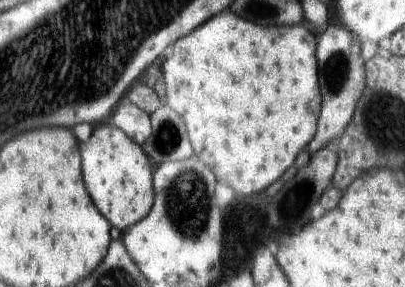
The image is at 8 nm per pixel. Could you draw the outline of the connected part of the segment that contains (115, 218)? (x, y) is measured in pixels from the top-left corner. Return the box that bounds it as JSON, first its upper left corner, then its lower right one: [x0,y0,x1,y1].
[82,122,154,233]

